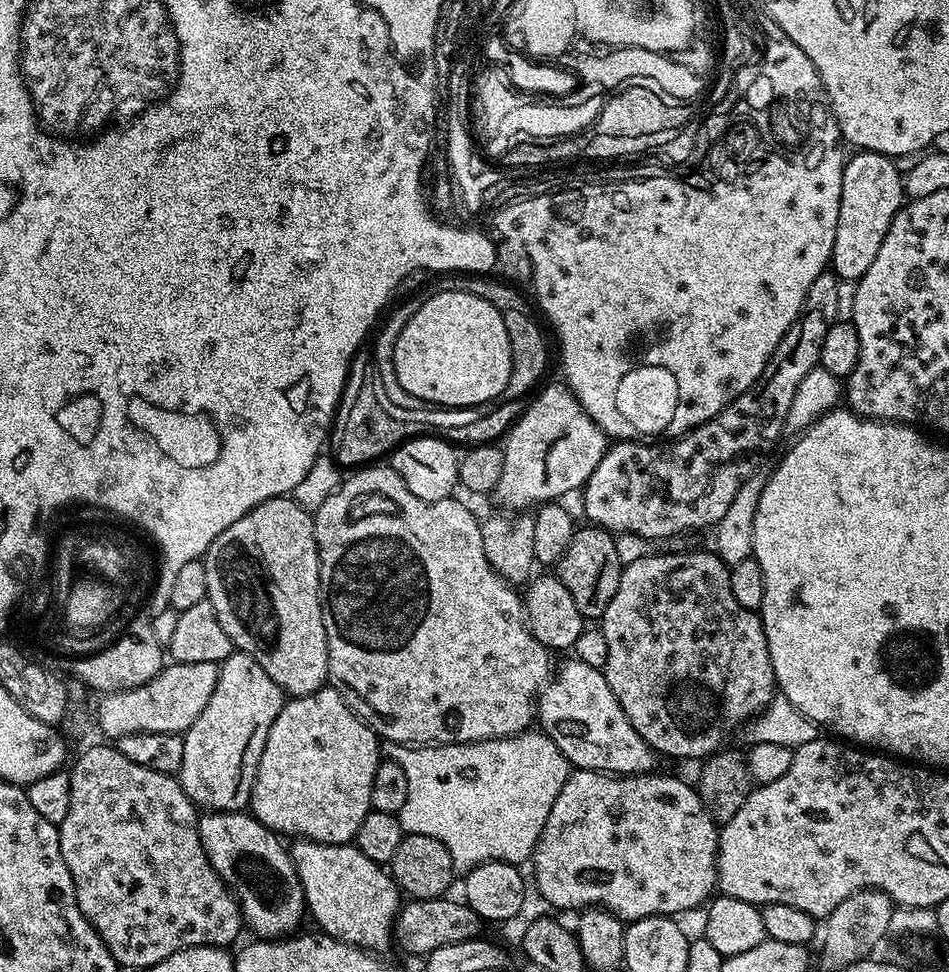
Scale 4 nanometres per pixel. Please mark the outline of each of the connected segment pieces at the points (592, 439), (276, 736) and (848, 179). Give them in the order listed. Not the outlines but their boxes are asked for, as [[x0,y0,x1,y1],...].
[[494,382,606,510],[251,686,382,844],[830,150,906,282]]

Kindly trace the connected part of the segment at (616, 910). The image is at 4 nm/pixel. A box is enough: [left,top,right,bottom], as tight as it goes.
[530,768,718,922]

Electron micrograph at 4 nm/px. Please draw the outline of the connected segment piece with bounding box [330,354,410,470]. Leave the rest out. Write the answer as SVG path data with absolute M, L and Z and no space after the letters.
M360 354L352 360L352 366L348 370L348 381L344 383L344 393L341 394L340 404L336 407L335 416L332 417L330 455L344 470L356 470L379 461L376 460L379 456L387 457L410 436L409 425L386 414L377 385L370 379L369 361L365 357L364 360Z

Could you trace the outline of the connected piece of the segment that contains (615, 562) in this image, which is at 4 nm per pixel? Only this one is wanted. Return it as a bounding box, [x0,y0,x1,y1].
[554,527,622,618]

